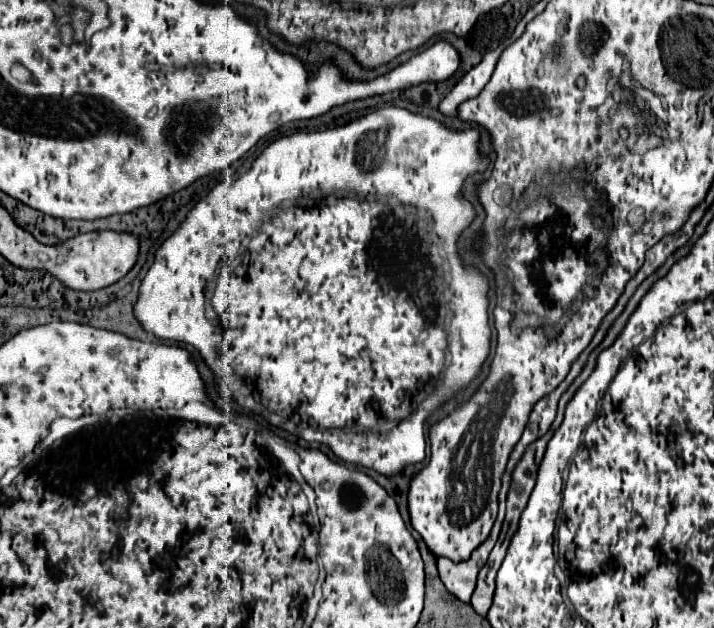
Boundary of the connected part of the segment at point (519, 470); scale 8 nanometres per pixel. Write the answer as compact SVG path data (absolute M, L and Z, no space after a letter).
M549 430L545 436L541 436L537 442L533 442L527 452L523 454L521 462L515 466L513 470L513 482L511 482L511 490L507 496L507 516L505 516L505 536L513 536L515 528L519 526L519 516L523 512L523 508L527 506L529 494L535 486L535 472L539 470L539 464L543 460L547 442L551 440L555 430Z

